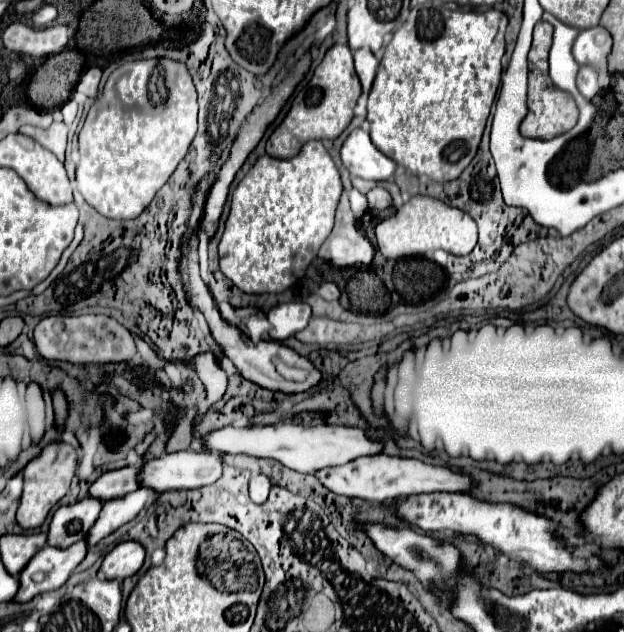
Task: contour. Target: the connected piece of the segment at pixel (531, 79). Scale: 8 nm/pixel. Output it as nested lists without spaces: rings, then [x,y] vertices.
[[[540,21],[534,27],[534,41],[528,55],[528,115],[520,125],[520,133],[530,139],[552,139],[570,131],[578,121],[578,107],[566,91],[554,87],[548,77],[548,51],[552,45],[552,25]]]

